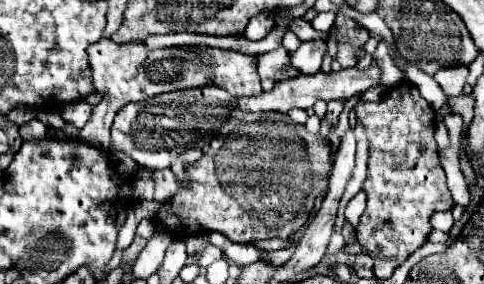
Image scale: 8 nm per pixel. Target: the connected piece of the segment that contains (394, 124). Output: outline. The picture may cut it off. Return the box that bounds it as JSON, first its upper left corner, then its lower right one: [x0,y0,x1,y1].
[353,80,453,266]

